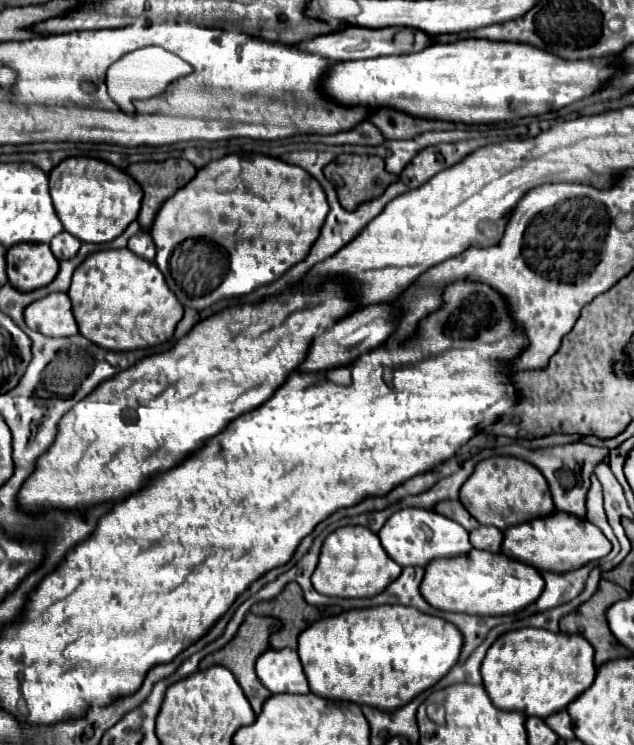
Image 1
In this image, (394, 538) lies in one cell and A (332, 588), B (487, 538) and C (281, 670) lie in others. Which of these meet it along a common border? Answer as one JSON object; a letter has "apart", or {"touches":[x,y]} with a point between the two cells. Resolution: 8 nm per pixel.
{"A":{"touches":[387,552]},"B":{"touches":[469,540]},"C":"apart"}

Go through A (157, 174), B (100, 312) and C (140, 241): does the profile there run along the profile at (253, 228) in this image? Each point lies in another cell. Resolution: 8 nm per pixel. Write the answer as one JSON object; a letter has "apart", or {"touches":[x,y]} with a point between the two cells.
{"A":{"touches":[175,191]},"B":{"touches":[167,285]},"C":{"touches":[154,243]}}

